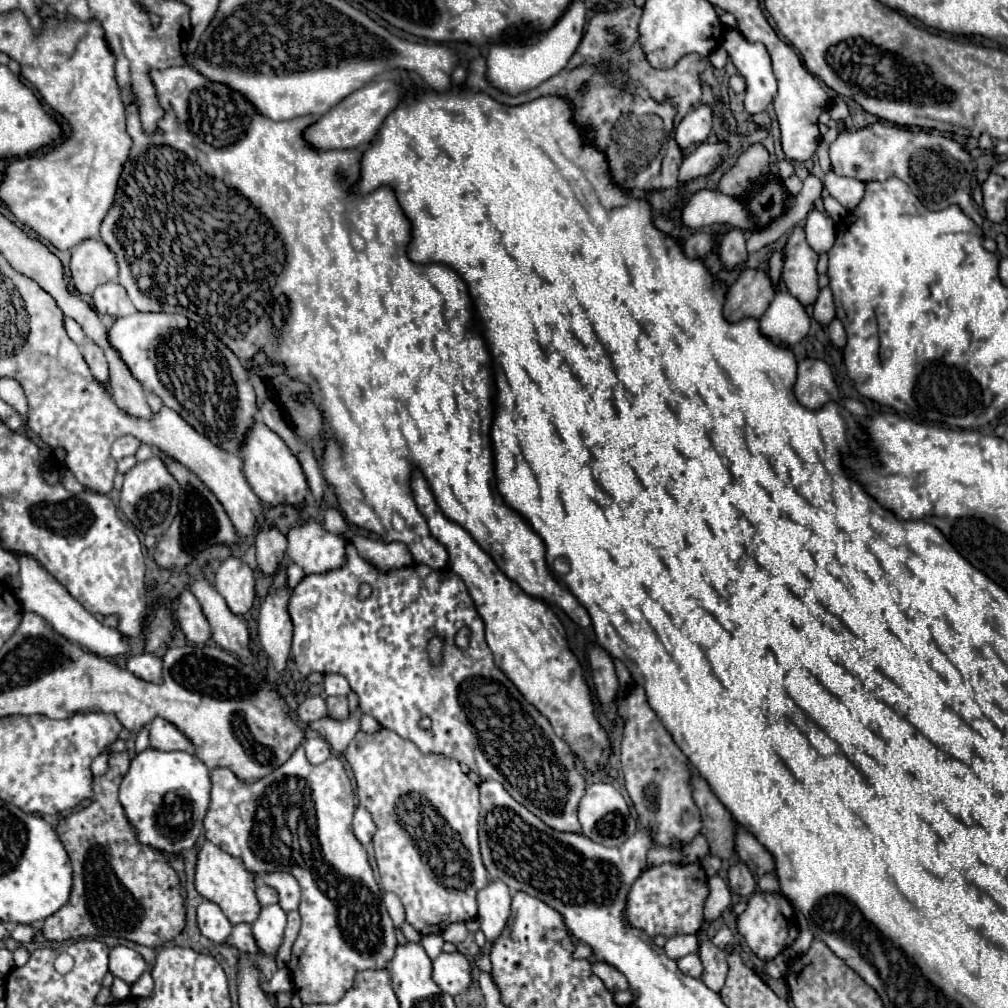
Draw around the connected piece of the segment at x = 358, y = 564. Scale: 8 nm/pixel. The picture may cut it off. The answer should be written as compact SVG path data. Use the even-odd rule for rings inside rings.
M347 542L345 544L345 564L335 568L335 570L329 570L329 572L323 572L323 574L309 574L305 576L293 590L293 596L289 600L289 614L291 614L291 620L293 620L293 648L291 648L291 654L295 658L295 664L297 664L297 670L303 674L303 676L309 676L311 672L321 672L321 674L341 674L349 680L349 686L351 690L359 696L359 710L363 714L371 714L383 728L387 730L393 730L397 732L401 738L407 738L411 742L417 744L417 748L421 748L421 752L429 754L429 752L439 752L439 754L445 754L445 756L453 756L455 760L459 762L465 762L473 772L477 772L481 778L489 778L489 780L497 780L503 784L503 788L517 800L521 802L529 812L533 812L539 820L543 820L549 828L557 830L557 832L581 832L581 824L577 820L577 808L579 808L579 802L587 790L587 782L583 778L583 774L577 770L577 764L575 764L575 754L573 750L569 748L569 744L565 740L561 740L549 720L533 706L529 704L521 692L513 686L513 682L495 666L493 662L493 654L489 652L489 646L485 642L485 630L483 630L483 624L481 624L481 616L477 614L475 610L475 604L463 584L463 580L453 574L449 568L445 570L433 570L425 564L411 564L411 566L405 566L405 568L395 568L395 570L389 570L389 572L383 572L379 568L375 568L373 564L369 564L365 558L359 556L357 548ZM361 584L369 584L371 586L371 596L361 600L359 598L359 586ZM461 626L467 626L471 630L471 644L467 650L459 650L455 646L455 634ZM433 636L441 636L445 640L443 644L443 658L439 664L431 664L429 660L429 652L427 652L427 644L429 644L429 638ZM423 716L429 716L431 718L431 728L421 728L419 722Z

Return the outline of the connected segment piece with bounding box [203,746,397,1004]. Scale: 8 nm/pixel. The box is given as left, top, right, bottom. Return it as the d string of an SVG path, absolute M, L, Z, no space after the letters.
M301 746L283 766L251 784L241 782L229 768L211 770L211 802L203 820L205 838L233 858L243 860L245 868L253 874L289 872L301 886L301 930L293 944L289 972L293 978L293 994L297 994L303 1004L339 1002L351 988L355 972L387 968L397 948L395 926L381 902L367 852L351 830L353 812L355 794L339 756L329 756L323 764L313 766Z

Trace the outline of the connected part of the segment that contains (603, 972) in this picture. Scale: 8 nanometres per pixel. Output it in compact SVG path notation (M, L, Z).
M593 962L593 972L603 980L603 984L611 990L611 992L617 992L617 990L627 990L629 984L627 984L627 978L611 964L607 962Z

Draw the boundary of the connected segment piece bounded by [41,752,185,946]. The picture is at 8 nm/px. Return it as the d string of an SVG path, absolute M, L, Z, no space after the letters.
M111 754L109 772L93 778L91 804L81 812L73 812L71 816L63 818L55 828L73 864L73 888L69 902L53 916L49 916L41 926L41 934L51 942L65 942L67 938L77 940L81 936L115 936L133 940L143 946L165 946L185 928L185 898L181 894L181 882L177 872L167 864L163 852L153 850L151 846L143 846L137 840L135 828L129 824L125 810L119 802L119 784L127 770L129 754Z

